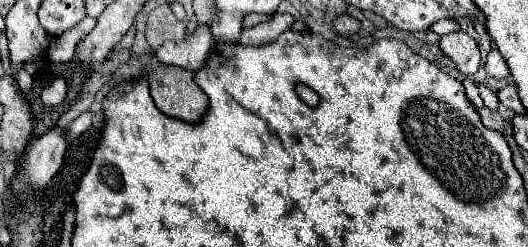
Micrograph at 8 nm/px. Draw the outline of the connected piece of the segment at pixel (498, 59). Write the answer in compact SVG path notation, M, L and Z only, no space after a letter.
M492 46L492 50L490 50L490 54L488 54L488 60L486 60L486 72L488 72L488 76L492 76L492 78L498 78L498 80L504 80L504 78L508 78L510 76L510 70L508 70L508 64L506 64L506 60L504 60L504 56L498 52L498 48L496 46Z

